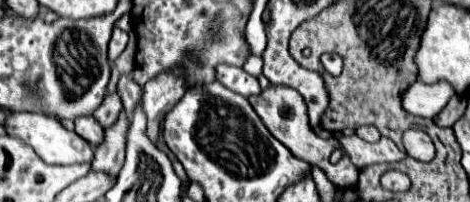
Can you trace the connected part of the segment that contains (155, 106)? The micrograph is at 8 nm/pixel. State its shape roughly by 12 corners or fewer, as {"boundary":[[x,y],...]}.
{"boundary":[[179,69],[143,85],[147,137],[157,143],[163,117],[187,87]]}

